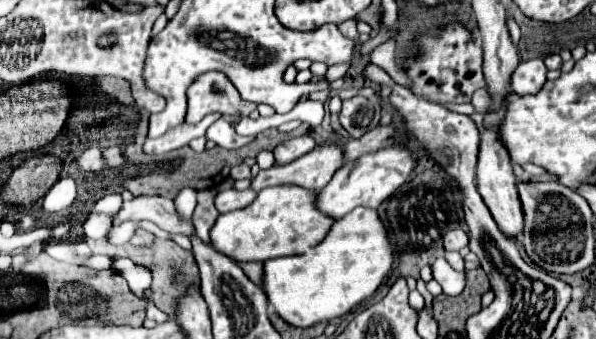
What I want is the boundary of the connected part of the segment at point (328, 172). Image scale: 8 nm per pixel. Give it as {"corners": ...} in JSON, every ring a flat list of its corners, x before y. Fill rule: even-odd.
{"corners":[[328,142,324,146,316,146,314,150,310,150,308,154,300,156,294,162,260,170,252,182,252,190,260,192,266,186,280,186,280,184,298,184,302,188,320,190,344,164,346,160,342,146]]}

